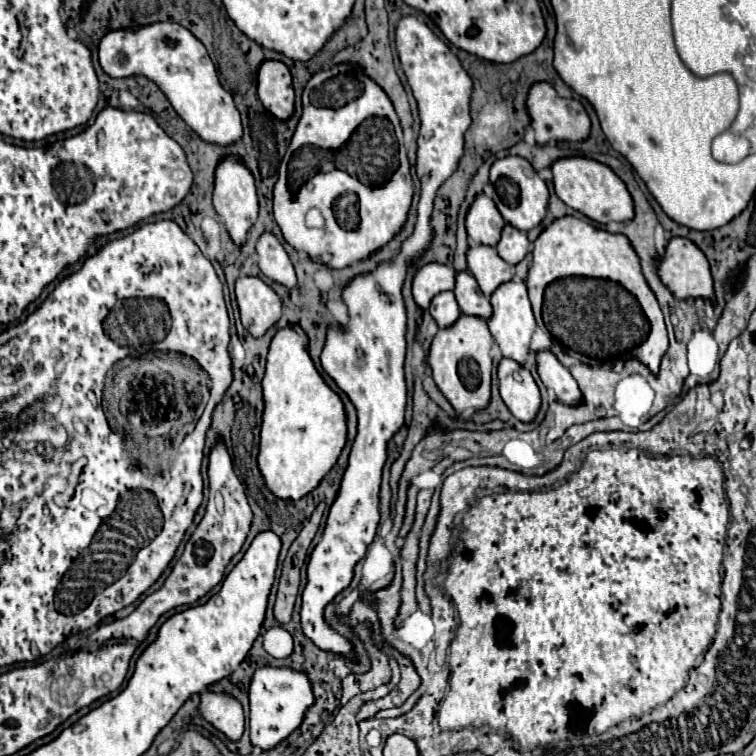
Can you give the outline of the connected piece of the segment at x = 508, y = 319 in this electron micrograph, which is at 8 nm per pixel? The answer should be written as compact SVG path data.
M506 281L500 287L496 287L496 291L490 297L490 303L492 303L492 315L488 317L488 329L494 341L498 343L502 355L526 365L530 357L530 337L536 327L528 293L526 293L526 285L522 281Z

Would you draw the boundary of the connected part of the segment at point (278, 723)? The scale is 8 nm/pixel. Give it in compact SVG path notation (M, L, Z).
M262 667L254 673L250 689L250 739L262 749L276 747L284 737L288 737L304 717L304 711L314 703L312 687L302 671L292 671L286 667Z

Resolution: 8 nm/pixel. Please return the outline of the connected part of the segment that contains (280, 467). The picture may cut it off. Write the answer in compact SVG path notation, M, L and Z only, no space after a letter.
M300 325L278 329L270 343L264 389L258 467L270 491L280 499L300 499L334 467L346 445L346 415L340 397L324 383L308 355L308 337Z

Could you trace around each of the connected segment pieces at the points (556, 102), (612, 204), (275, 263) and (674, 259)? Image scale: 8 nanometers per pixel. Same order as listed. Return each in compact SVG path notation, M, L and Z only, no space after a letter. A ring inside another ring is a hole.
M534 83L528 91L526 99L526 109L530 115L530 125L536 133L538 143L548 143L548 141L582 141L590 133L590 119L588 113L584 111L582 103L576 99L566 99L556 93L556 89L546 83Z
M562 157L552 163L552 183L556 195L572 209L584 213L596 223L608 221L630 221L634 217L632 197L624 185L624 181L604 163L598 163L588 157Z
M272 233L260 235L260 239L256 243L256 253L260 257L258 267L262 269L262 273L266 277L286 285L288 289L296 287L296 275L294 275L290 257L288 257L286 249L282 247L282 243Z
M672 237L662 253L662 257L656 259L656 273L660 281L678 297L678 299L714 299L712 291L712 275L710 275L710 265L704 253L692 243L688 237Z

